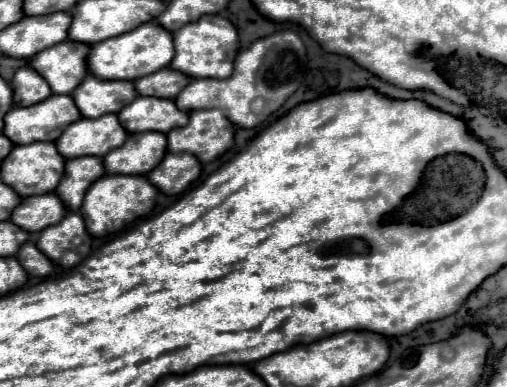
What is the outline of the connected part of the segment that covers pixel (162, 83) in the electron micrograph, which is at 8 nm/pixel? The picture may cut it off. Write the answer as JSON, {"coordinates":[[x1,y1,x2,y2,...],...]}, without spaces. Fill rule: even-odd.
{"coordinates":[[166,67,166,69,160,69,160,71,152,73,152,75,136,79,134,85,136,85,136,91,140,95,176,99,176,95,188,85,188,81,190,81,190,77,184,75,182,71]]}

